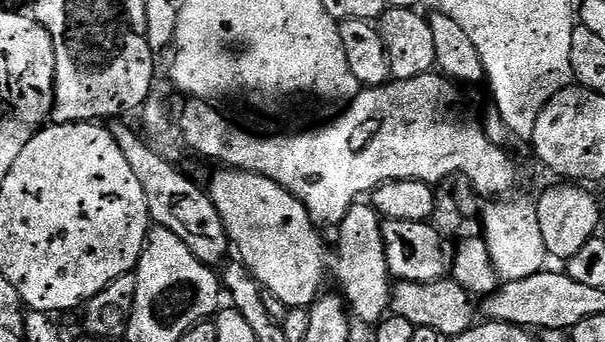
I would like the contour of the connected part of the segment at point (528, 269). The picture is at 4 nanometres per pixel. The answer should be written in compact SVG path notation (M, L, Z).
M505 198L493 202L483 217L483 239L491 250L491 262L502 281L527 278L546 267L547 253L536 207L525 200Z

